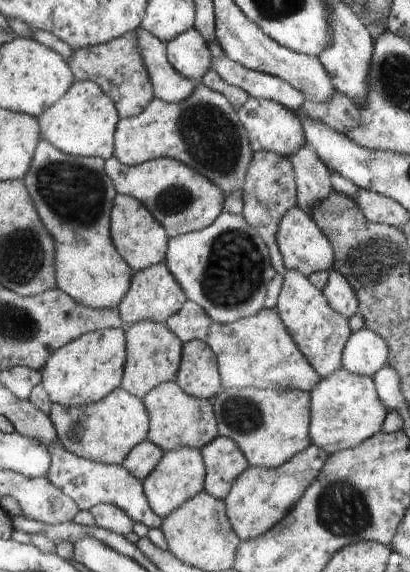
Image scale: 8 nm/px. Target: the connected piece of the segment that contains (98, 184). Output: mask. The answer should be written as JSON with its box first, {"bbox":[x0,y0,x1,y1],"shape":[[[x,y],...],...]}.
{"bbox":[25,139,133,309],"shape":[[[42,139],[36,149],[33,163],[25,176],[26,186],[38,204],[42,222],[50,230],[55,242],[57,286],[83,305],[105,309],[118,307],[130,288],[133,268],[122,258],[111,236],[111,212],[118,194],[106,170],[102,157],[81,157],[62,152],[50,141]]]}

